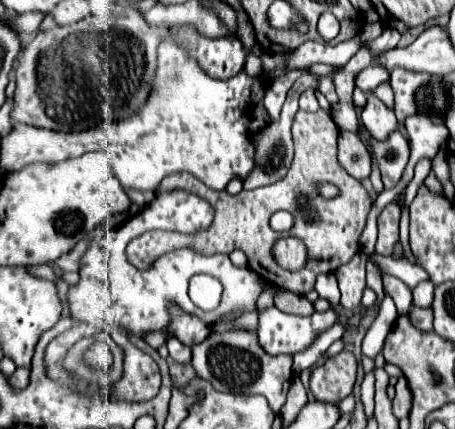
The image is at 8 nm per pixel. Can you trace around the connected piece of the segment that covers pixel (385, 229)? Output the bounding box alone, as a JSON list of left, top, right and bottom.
[375,204,401,256]

